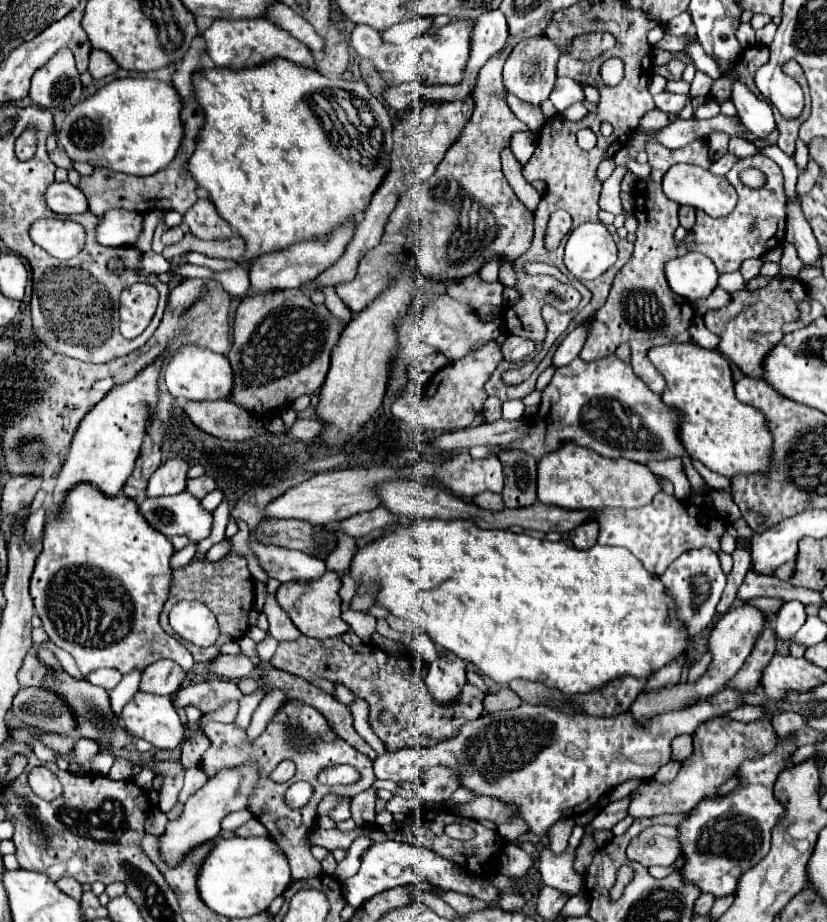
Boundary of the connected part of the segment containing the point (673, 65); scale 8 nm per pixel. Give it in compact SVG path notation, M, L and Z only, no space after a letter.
M673 59L668 64L666 64L666 71L664 71L664 67L656 67L654 71L658 73L658 75L662 75L662 77L666 77L668 80L680 80L682 79L683 72L685 70L685 64L682 62Z

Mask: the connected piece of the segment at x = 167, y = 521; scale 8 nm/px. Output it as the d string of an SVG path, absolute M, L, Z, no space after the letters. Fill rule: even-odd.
M188 491L172 497L146 497L138 509L144 519L168 539L186 535L190 541L200 543L212 531L212 513Z

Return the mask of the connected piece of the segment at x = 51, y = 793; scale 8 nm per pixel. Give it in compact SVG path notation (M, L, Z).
M36 767L28 775L32 791L42 797L42 799L56 799L62 793L62 783L58 781L56 775L46 773L42 767Z

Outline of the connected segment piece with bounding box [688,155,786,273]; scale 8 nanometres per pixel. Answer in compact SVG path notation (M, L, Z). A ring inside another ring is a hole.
M762 155L744 157L726 173L726 179L738 193L738 203L736 203L734 211L726 217L712 219L710 215L706 215L704 211L698 209L696 223L692 229L694 237L696 237L696 245L688 247L688 251L700 251L706 257L710 257L714 261L718 273L738 271L742 261L762 257L766 251L782 245L784 233L786 233L786 197L784 197L784 189L782 189L784 177L782 177L782 169L774 161L770 161L768 157L762 157ZM750 165L760 167L768 175L768 183L760 191L746 189L738 179L738 173ZM752 225L754 225L754 229L750 229Z

